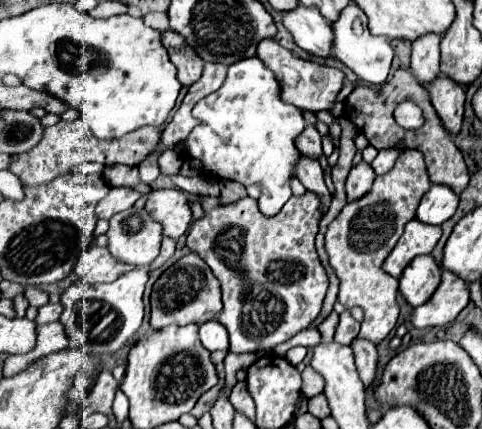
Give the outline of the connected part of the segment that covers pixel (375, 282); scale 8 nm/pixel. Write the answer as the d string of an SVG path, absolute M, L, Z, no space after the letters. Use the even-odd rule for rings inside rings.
M403 150L391 172L377 176L373 188L357 202L347 204L327 228L325 248L329 254L329 264L341 280L339 302L345 308L363 308L363 322L357 338L365 338L375 346L389 336L399 316L399 306L395 300L399 282L385 274L381 266L401 238L405 224L415 218L417 204L429 188L431 180L427 176L421 152Z

